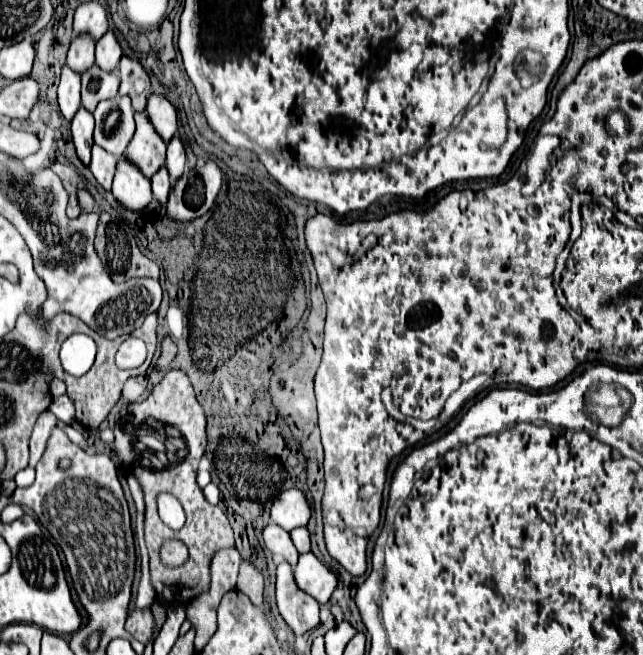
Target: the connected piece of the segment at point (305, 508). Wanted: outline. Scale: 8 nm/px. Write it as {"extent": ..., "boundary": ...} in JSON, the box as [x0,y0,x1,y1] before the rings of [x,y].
{"extent":[270,490,310,530],"boundary":[[[284,490],[280,492],[270,508],[270,520],[284,530],[294,530],[306,526],[310,520],[310,506],[302,490]]]}

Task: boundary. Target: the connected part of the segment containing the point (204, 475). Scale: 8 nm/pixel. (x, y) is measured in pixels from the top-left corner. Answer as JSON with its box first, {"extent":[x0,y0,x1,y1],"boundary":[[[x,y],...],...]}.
{"extent":[196,458,212,488],"boundary":[[[202,458],[200,466],[198,466],[198,472],[196,472],[196,482],[198,482],[200,488],[204,488],[210,482],[210,468],[212,468],[212,464],[206,458]]]}

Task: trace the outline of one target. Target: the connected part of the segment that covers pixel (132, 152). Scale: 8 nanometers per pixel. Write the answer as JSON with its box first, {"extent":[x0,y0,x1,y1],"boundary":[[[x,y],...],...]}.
{"extent":[124,112,166,178],"boundary":[[[144,112],[134,114],[134,120],[136,120],[136,132],[134,132],[134,138],[130,140],[124,156],[146,178],[152,178],[164,166],[166,144],[160,142],[160,136],[156,136],[156,130],[152,130],[148,116]]]}

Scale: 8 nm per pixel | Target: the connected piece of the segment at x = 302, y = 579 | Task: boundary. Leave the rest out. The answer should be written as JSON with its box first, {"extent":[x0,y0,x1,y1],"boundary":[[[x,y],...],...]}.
{"extent":[294,552,338,604],"boundary":[[[312,552],[300,554],[294,566],[294,580],[300,590],[310,594],[318,604],[326,604],[338,584],[336,574],[326,568]]]}

